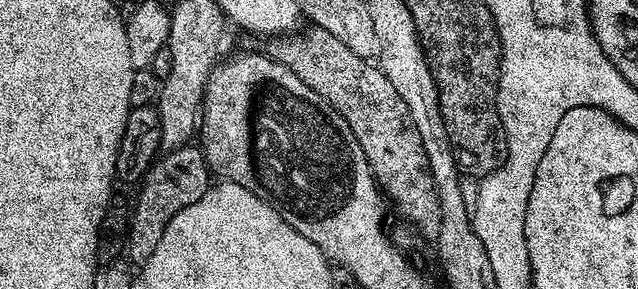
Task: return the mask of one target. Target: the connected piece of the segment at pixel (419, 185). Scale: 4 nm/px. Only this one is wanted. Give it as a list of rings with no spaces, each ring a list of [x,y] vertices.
[[[312,26],[304,35],[299,34],[295,35],[295,37],[297,36],[296,42],[277,41],[280,43],[277,44],[276,51],[274,51],[276,61],[283,66],[290,67],[298,76],[298,80],[302,80],[314,92],[321,94],[346,119],[370,164],[372,175],[376,177],[383,193],[389,199],[392,197],[396,201],[396,206],[404,213],[405,220],[422,237],[435,240],[442,228],[442,208],[434,188],[434,176],[430,172],[422,136],[418,136],[418,128],[414,128],[414,120],[410,120],[410,108],[402,101],[402,96],[398,96],[398,92],[394,92],[394,84],[390,84],[390,80],[386,80],[379,65],[350,52],[350,48],[346,48],[346,44],[342,44],[334,36],[330,36],[330,32]]]

